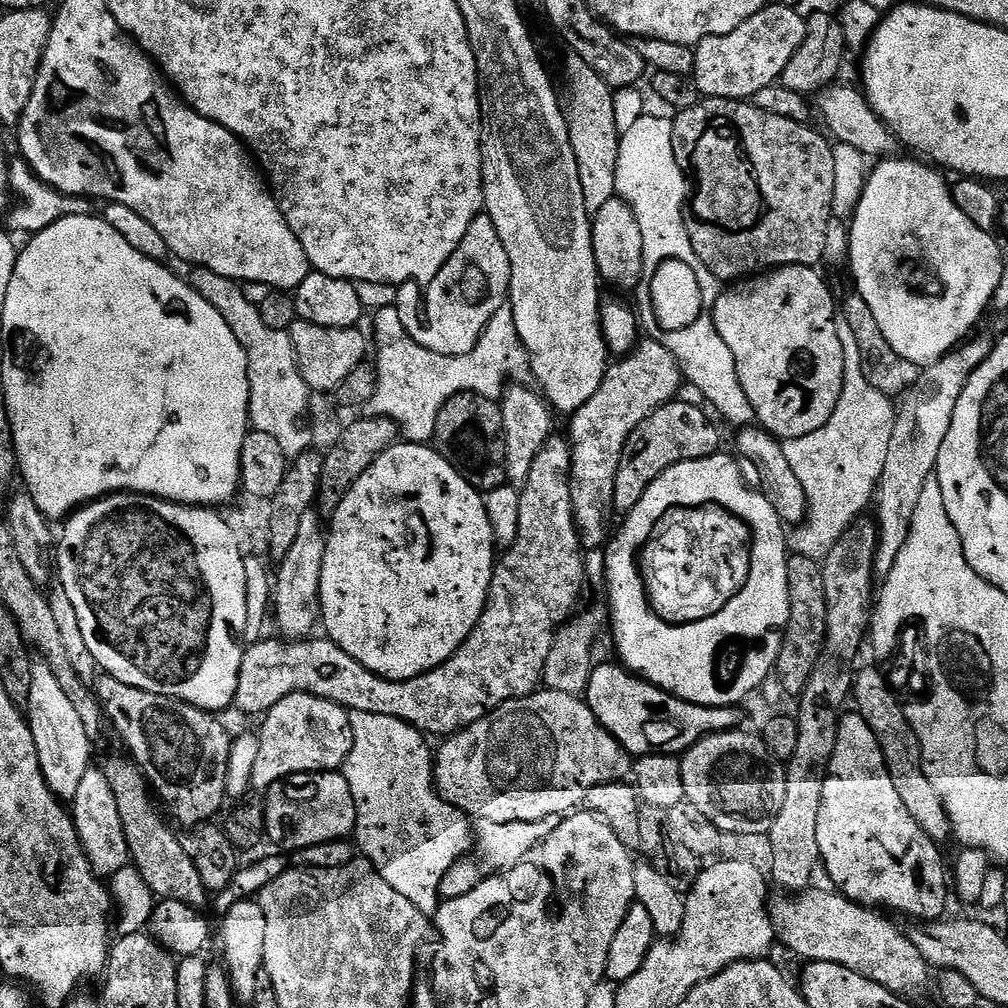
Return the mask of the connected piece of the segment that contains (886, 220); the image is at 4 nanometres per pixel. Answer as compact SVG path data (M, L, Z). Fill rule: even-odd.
M881 159L877 163L880 165L869 174L868 181L865 182L864 189L860 192L860 201L857 204L855 201L854 211L850 216L852 229L848 232L848 264L852 267L852 280L856 283L855 295L864 300L889 350L901 361L909 360L912 364L927 366L948 355L973 331L973 329L971 330L972 326L979 320L980 315L983 314L988 304L990 306L995 297L996 287L1002 278L1002 270L1006 264L1005 261L999 260L1000 248L991 240L992 236L987 231L980 229L955 204L949 182L947 183L939 176L941 173L935 167L929 166L927 163L924 163L925 165L915 164L912 160L900 159Z

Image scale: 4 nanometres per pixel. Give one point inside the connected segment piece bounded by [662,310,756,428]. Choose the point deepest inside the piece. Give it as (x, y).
(705, 361)

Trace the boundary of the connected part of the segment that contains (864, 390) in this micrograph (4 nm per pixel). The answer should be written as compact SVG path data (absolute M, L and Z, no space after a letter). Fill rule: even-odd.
M845 359L842 394L830 422L814 430L814 434L783 441L790 470L796 468L794 472L800 472L798 482L804 480L802 490L808 488L804 498L812 496L812 524L807 524L808 532L802 532L798 527L794 532L795 551L801 557L805 552L812 552L808 560L823 561L820 552L827 556L836 545L832 536L843 536L857 523L859 516L856 515L867 504L869 507L873 503L876 485L880 483L886 466L890 438L894 434L898 408L894 400L892 404L892 398L889 393L879 392L868 381L863 367L855 359ZM796 444L800 444L800 448L796 448Z

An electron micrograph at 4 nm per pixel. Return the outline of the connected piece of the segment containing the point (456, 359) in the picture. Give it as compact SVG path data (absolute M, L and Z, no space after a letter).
M508 306L500 308L494 318L490 318L474 350L461 356L439 356L416 343L404 329L404 320L396 308L384 308L374 317L376 393L370 408L375 415L393 420L402 429L403 439L413 444L428 444L435 437L436 419L450 398L471 394L496 400L509 383L512 359L522 352L512 309Z

